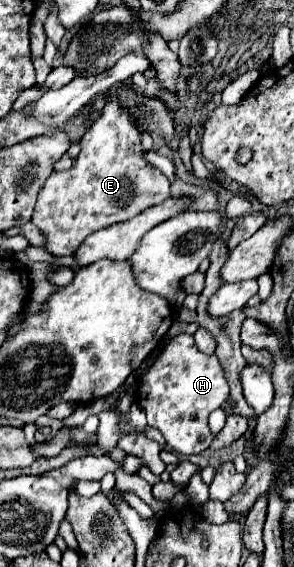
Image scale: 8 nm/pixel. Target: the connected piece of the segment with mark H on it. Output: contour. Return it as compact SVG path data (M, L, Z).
M179 334L175 336L165 348L163 352L159 354L157 362L153 364L153 368L143 376L141 384L139 384L139 390L137 390L137 404L141 406L141 410L147 414L147 422L149 426L153 428L159 428L161 434L165 436L165 442L181 452L181 454L199 454L203 450L209 448L211 440L209 438L209 426L207 426L207 418L213 410L221 408L223 402L229 398L229 384L225 380L225 374L223 374L223 368L217 360L215 354L203 354L195 348L195 342L193 342L193 336L189 334Z

